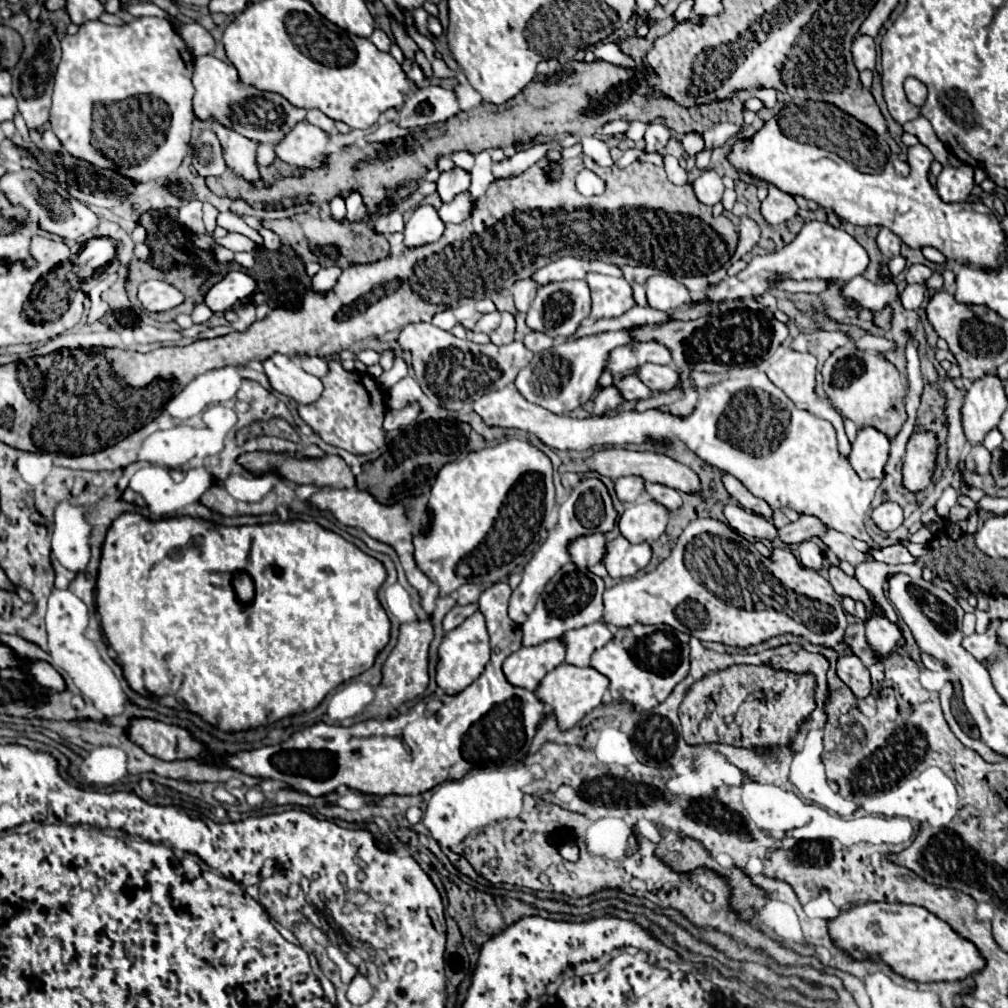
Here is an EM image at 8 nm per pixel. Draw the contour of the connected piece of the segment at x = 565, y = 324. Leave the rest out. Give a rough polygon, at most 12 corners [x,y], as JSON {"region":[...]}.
{"region":[[587,281],[537,291],[527,327],[569,337],[591,311]]}

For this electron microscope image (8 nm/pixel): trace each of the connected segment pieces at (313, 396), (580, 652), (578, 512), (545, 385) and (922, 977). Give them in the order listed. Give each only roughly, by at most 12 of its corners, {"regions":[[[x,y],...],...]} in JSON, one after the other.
{"regions":[[[287,355],[263,361],[271,387],[299,405],[315,403],[321,379]],[[605,623],[563,633],[565,663],[587,667],[593,651],[611,641]],[[583,479],[559,507],[545,543],[509,601],[521,625],[547,581],[569,563],[567,545],[617,521],[599,479]],[[627,329],[567,339],[517,375],[527,401],[559,415],[593,397]],[[857,903],[833,945],[909,981],[971,977],[985,959],[917,905]]]}

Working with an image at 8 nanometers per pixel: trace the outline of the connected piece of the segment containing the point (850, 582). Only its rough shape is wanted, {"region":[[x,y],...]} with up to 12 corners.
{"region":[[829,567],[829,583],[837,595],[867,607],[871,597],[857,579],[839,567]]}

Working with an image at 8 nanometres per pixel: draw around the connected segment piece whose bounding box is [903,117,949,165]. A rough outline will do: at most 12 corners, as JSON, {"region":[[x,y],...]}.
{"region":[[925,117],[903,123],[903,129],[931,149],[941,165],[949,165],[949,151],[937,139]]}

